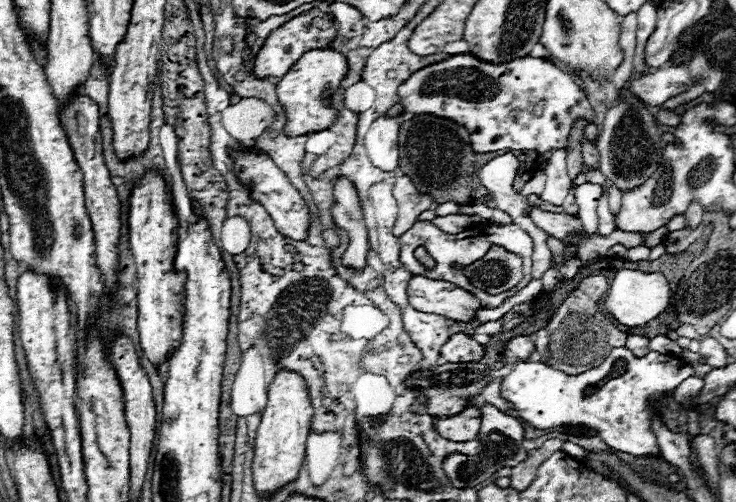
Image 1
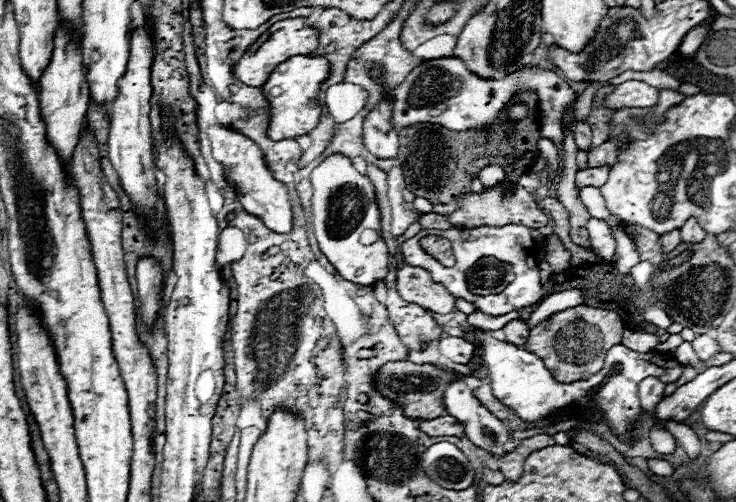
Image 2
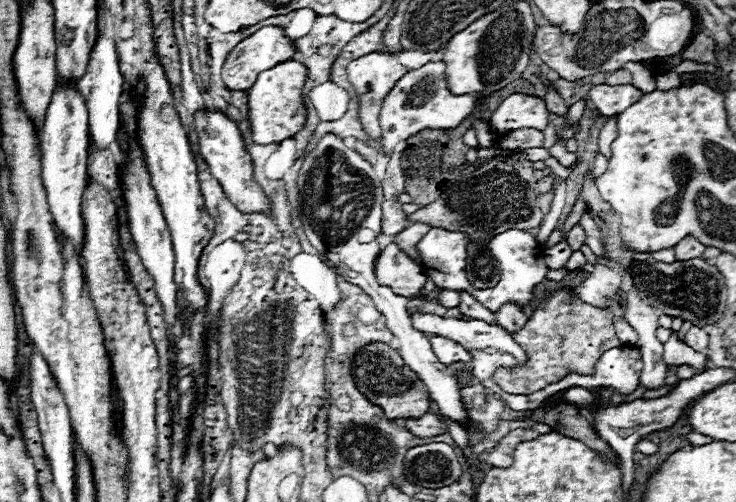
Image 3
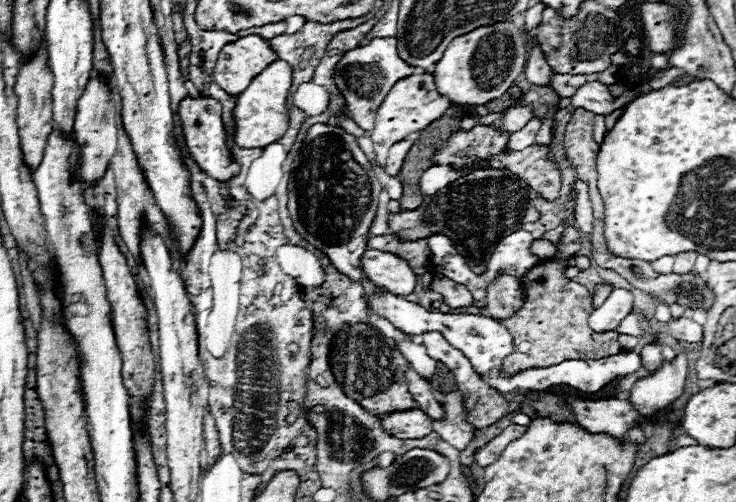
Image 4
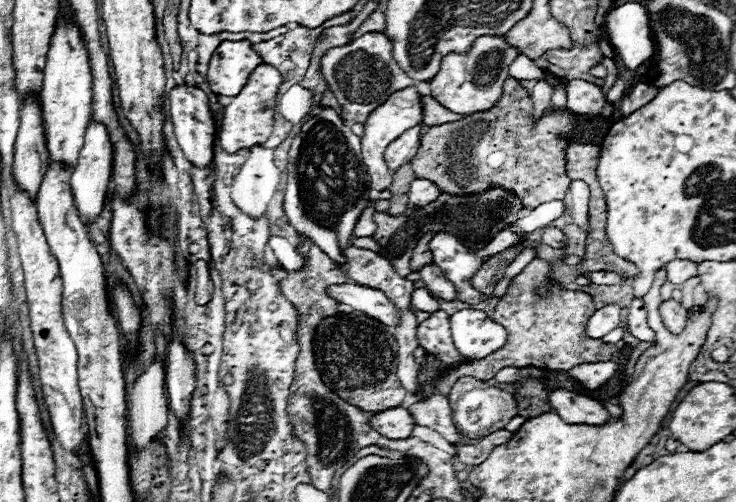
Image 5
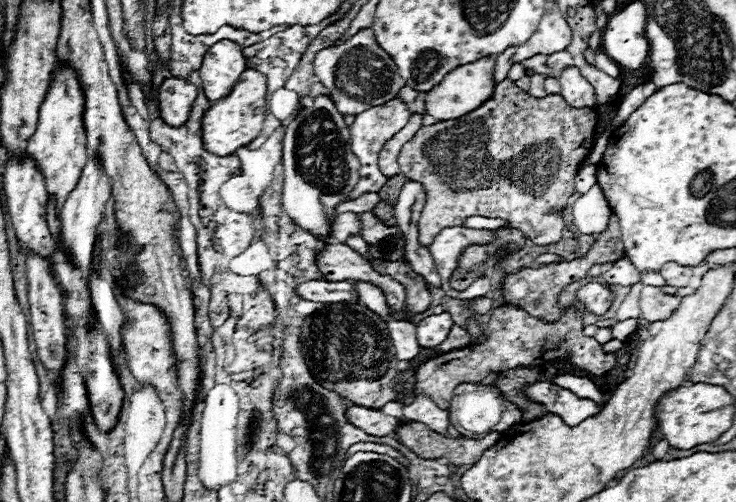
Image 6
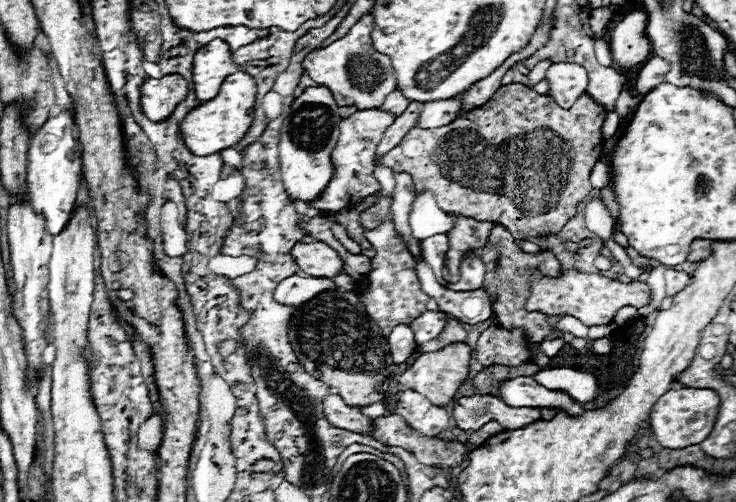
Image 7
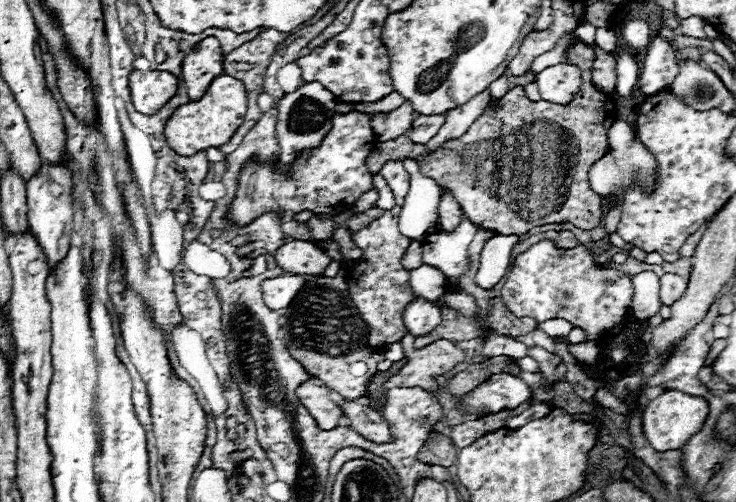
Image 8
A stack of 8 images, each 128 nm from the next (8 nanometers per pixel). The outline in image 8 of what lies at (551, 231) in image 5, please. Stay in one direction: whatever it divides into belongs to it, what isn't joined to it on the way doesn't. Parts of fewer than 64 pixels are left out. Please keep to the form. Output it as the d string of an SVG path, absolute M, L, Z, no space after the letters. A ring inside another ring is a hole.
M576 44L572 48L568 62L576 64L582 70L584 80L580 92L568 106L544 100L532 102L522 90L522 86L516 86L508 90L496 104L490 102L484 114L478 116L478 120L474 120L474 124L458 140L448 140L438 150L426 154L426 144L414 144L404 134L390 142L378 142L374 152L368 156L366 166L370 168L372 174L376 174L388 160L400 160L400 162L404 158L416 160L424 176L434 178L442 190L450 192L458 200L458 204L462 206L464 214L470 218L472 224L476 224L478 228L496 230L498 234L522 236L534 226L564 224L564 222L572 222L574 226L584 230L594 228L600 222L602 206L600 206L600 196L590 188L588 170L590 164L594 164L608 152L606 134L616 118L616 112L614 112L614 102L606 94L598 92L590 82L592 60L594 52L584 44Z

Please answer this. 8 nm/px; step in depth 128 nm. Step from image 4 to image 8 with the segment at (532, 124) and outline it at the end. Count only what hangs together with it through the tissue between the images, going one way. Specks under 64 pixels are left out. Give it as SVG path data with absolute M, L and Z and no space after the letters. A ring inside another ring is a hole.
M562 38L560 42L558 42L558 46L554 48L554 50L550 50L550 52L544 52L544 54L540 54L534 62L532 62L532 66L530 66L530 70L532 72L542 72L542 68L548 68L548 66L554 66L554 64L558 64L558 62L564 62L564 58L562 58L562 50L564 50L564 42L566 42L566 38Z

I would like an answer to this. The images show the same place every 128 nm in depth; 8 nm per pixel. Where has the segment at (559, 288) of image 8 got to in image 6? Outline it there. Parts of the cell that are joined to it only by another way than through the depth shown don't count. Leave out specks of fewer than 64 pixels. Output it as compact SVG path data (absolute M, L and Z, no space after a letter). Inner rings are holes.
M590 282L578 290L578 300L588 312L604 314L612 306L614 294L606 286L602 286L598 282ZM644 286L642 296L640 296L642 316L648 322L666 320L666 316L672 316L674 308L678 308L680 302L682 302L682 296L670 296L670 294L664 294L656 286Z

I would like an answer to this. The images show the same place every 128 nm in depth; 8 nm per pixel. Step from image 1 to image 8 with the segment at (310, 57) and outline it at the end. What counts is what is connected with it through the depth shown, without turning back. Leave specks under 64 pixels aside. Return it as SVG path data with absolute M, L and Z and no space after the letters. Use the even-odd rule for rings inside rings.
M222 74L212 80L212 84L208 86L202 100L188 102L174 110L174 114L170 116L170 120L164 128L166 142L172 150L176 150L182 156L192 156L192 154L202 152L212 146L218 148L218 146L226 144L230 140L230 136L234 136L238 126L242 126L246 108L248 108L248 94L246 94L242 80Z

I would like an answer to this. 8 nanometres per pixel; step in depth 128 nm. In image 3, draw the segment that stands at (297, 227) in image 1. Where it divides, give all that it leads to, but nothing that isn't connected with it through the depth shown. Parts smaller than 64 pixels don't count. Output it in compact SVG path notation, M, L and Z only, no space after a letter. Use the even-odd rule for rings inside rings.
M196 112L194 114L194 128L198 134L198 146L200 146L200 154L206 160L206 164L210 166L212 176L222 184L226 196L232 200L232 204L240 210L240 212L268 212L270 204L268 198L264 194L264 190L258 186L258 182L254 180L254 166L252 166L252 158L246 152L242 134L238 130L238 126L228 120L222 112Z

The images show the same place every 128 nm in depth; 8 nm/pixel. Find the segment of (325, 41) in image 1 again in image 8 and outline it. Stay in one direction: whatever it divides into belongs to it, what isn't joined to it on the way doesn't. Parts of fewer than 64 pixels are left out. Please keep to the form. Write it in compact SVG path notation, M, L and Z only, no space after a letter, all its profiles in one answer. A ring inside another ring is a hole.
M214 36L198 42L182 62L182 82L192 100L200 100L210 86L210 80L224 72L222 48Z

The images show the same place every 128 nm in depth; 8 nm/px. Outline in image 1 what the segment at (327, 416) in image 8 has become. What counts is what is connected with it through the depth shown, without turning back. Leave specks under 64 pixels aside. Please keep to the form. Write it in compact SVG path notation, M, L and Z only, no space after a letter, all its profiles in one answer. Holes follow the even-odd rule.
M466 408L464 412L450 416L450 418L440 418L436 422L436 430L440 432L442 438L452 440L452 442L468 442L476 440L480 432L480 408Z

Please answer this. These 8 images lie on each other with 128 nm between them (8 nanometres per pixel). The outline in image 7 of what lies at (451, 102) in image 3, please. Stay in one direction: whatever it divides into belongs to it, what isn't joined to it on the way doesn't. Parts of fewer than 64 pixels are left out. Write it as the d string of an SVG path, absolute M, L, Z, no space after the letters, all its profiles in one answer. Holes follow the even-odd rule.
M372 108L372 110L358 110L350 118L340 122L340 138L338 138L338 144L332 152L332 162L336 166L336 176L328 184L322 198L312 202L310 206L320 208L324 212L340 212L342 208L354 206L362 198L366 198L366 196L380 190L380 184L374 178L374 160L372 160L372 156L374 156L376 146L380 144L380 140L384 136L386 128L390 128L390 124L394 120L396 120L394 114Z

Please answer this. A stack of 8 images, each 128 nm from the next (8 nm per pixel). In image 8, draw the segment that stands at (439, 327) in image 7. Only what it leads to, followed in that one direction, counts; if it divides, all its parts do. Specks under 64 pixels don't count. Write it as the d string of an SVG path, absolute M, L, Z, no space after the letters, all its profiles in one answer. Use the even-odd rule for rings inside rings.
M422 298L412 302L404 312L404 326L412 336L424 336L432 332L440 324L440 320L442 320L440 308Z

